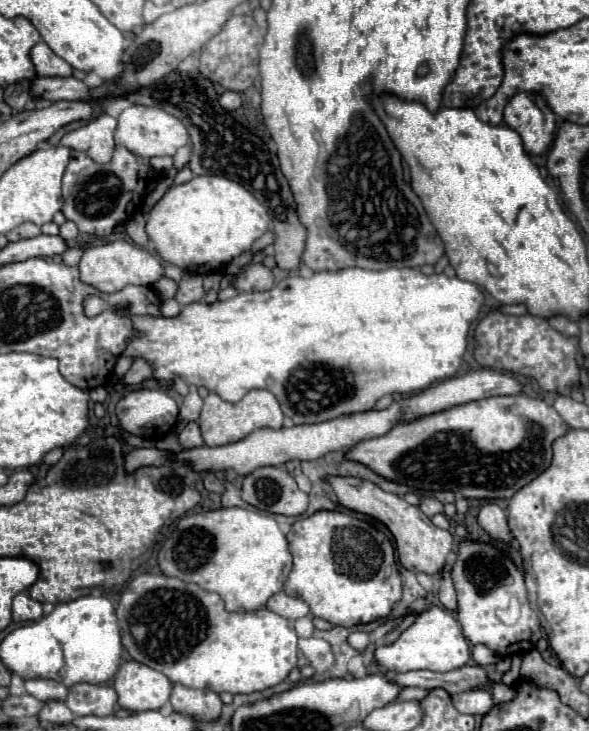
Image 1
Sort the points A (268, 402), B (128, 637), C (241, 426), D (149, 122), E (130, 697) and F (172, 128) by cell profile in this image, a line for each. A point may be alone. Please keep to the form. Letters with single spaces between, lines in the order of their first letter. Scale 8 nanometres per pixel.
A C
B
D F
E

